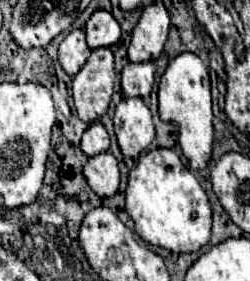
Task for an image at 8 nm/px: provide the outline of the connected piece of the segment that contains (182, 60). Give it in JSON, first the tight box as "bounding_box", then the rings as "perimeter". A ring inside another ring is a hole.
{"bounding_box":[158,52,214,170],"perimeter":[[[182,52],[170,60],[158,85],[158,111],[164,122],[172,122],[178,128],[178,142],[182,154],[188,158],[192,170],[204,170],[212,156],[214,128],[210,75],[204,62],[192,54]]]}

